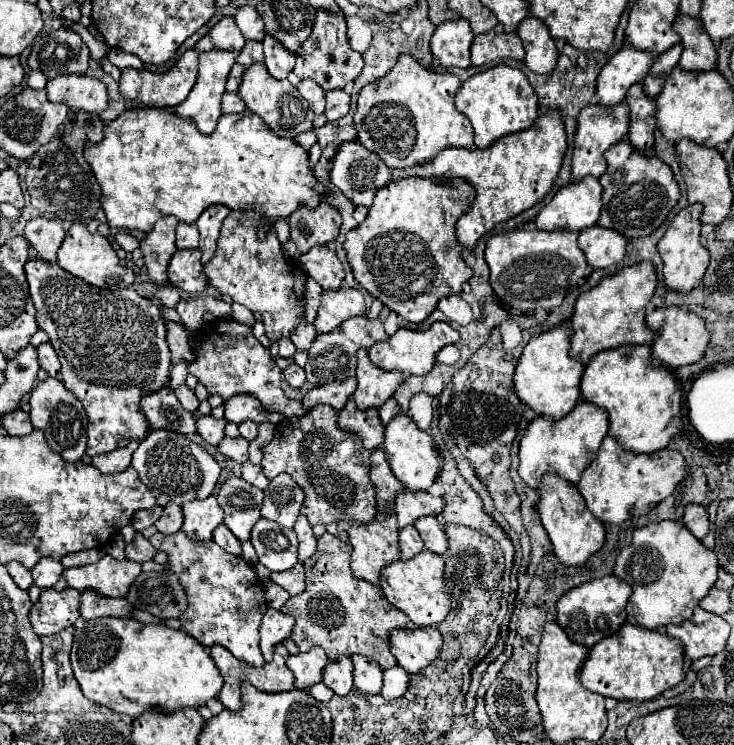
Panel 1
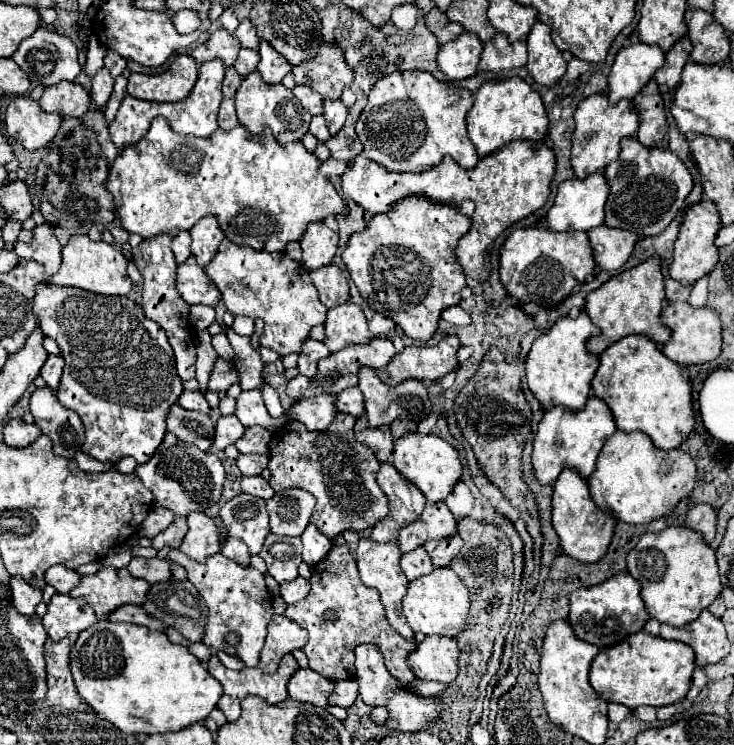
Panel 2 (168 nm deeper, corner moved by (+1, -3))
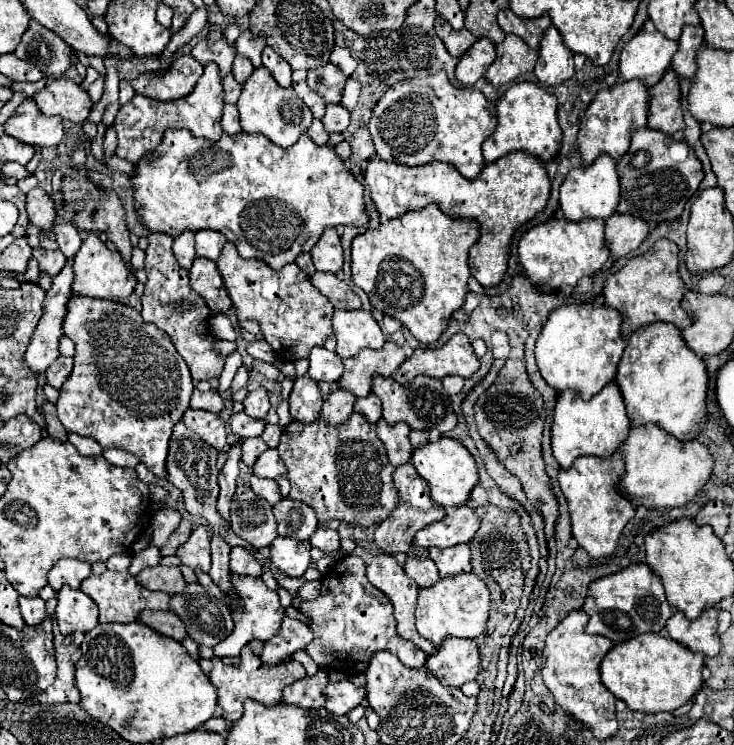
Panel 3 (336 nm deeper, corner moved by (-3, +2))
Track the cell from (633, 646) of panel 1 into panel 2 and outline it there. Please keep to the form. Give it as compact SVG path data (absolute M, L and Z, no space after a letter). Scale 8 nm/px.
M642 630L632 634L622 644L602 650L594 658L590 668L590 684L604 700L624 704L630 710L644 704L660 708L676 704L688 694L694 668L694 652L690 652L686 644L668 642Z

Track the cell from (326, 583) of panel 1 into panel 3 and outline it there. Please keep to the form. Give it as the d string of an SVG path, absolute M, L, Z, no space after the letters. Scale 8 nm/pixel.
M344 555L338 559L320 581L320 597L314 601L304 601L298 607L300 613L310 619L314 639L306 647L306 653L318 667L342 671L348 677L360 675L366 671L370 655L374 655L378 649L388 649L410 669L418 669L426 663L426 653L396 633L394 607L390 599L366 579L366 563L358 555Z

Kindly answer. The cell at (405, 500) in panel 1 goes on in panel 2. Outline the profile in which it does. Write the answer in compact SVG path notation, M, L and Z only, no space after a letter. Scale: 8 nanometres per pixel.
M444 502L428 504L422 512L420 520L414 524L408 524L400 532L400 552L406 554L418 546L424 546L426 540L444 540L448 536L456 534L458 520L448 510Z

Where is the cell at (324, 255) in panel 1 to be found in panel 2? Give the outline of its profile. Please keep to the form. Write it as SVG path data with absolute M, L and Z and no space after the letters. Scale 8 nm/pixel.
M328 264L318 270L312 270L310 278L320 294L322 304L326 304L328 308L338 306L338 304L346 304L350 300L348 282L336 264Z

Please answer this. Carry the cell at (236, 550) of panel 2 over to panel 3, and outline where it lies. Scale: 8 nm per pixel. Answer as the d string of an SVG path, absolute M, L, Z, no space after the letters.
M232 547L230 571L240 575L262 575L262 563L254 551L248 551L246 547Z

